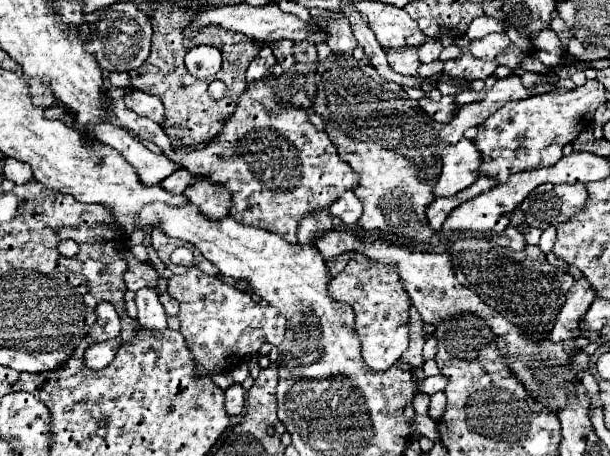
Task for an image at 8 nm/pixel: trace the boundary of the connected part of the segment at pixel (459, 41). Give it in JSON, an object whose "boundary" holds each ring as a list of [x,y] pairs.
{"boundary":[[[466,34],[456,37],[454,44],[461,48],[462,54],[457,59],[451,59],[445,63],[445,71],[449,75],[463,75],[465,79],[487,79],[489,75],[493,75],[493,71],[497,69],[497,61],[487,63],[473,57],[469,50],[470,40]]]}

